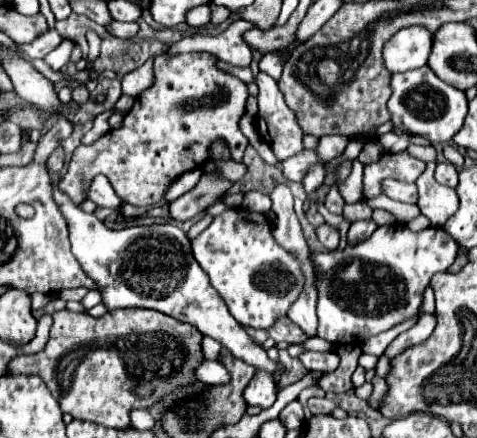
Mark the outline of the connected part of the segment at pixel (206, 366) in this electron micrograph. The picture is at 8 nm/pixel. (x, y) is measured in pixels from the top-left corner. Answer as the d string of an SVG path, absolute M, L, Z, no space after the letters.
M201 360L199 366L193 368L193 374L203 384L225 384L225 382L229 382L227 370L219 362L213 362L213 360Z

